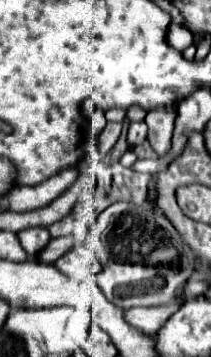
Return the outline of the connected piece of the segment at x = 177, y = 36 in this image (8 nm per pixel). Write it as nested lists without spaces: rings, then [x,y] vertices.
[[[170,25],[170,29],[168,29],[168,33],[166,33],[166,41],[168,41],[168,45],[172,47],[172,49],[178,49],[178,51],[184,51],[186,47],[190,47],[192,45],[192,33],[186,29],[186,27],[182,27],[182,25]]]

